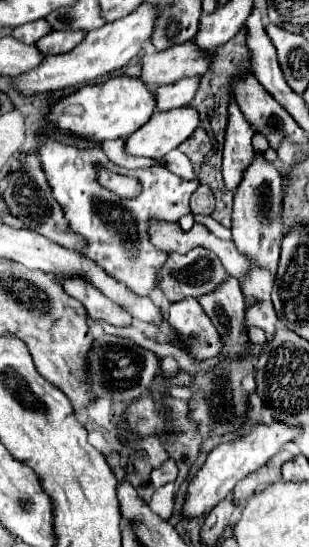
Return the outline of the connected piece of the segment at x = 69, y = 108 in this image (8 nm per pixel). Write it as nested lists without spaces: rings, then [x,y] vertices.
[[[113,76],[107,82],[81,86],[75,94],[61,98],[49,112],[49,120],[57,130],[73,132],[77,136],[105,142],[113,138],[127,138],[147,124],[157,106],[155,92],[141,80],[131,76]]]

